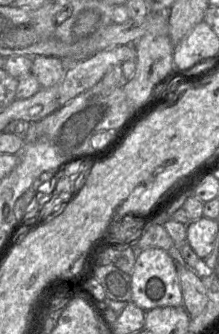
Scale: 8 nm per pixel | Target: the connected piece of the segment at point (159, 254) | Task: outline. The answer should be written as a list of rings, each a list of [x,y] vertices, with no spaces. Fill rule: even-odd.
[[[161,248],[137,251],[131,289],[131,301],[144,311],[156,307],[183,306],[174,260]]]

